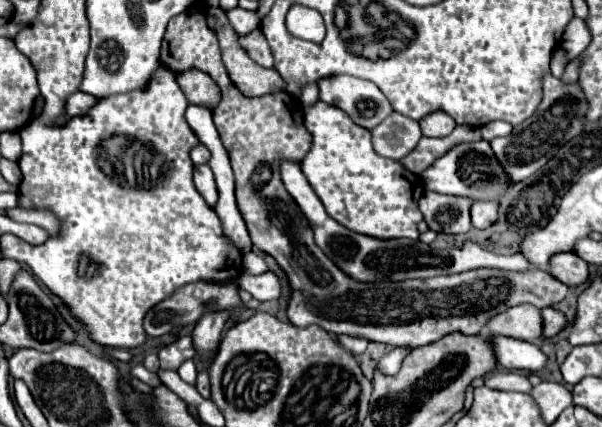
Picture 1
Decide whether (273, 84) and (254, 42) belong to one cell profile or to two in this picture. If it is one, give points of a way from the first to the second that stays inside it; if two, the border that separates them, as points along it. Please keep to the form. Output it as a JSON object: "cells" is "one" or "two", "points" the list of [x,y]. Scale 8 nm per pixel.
{"cells":"two","points":[[239,36],[239,45],[241,46],[241,49],[247,52],[251,60],[254,60],[257,64],[259,64],[259,66],[273,67]]}

